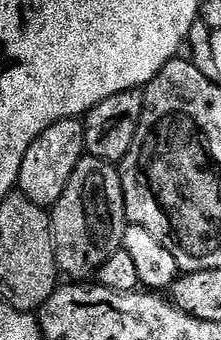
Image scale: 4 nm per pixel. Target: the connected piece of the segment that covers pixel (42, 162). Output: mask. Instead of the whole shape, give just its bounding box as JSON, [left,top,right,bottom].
[18,118,85,209]

